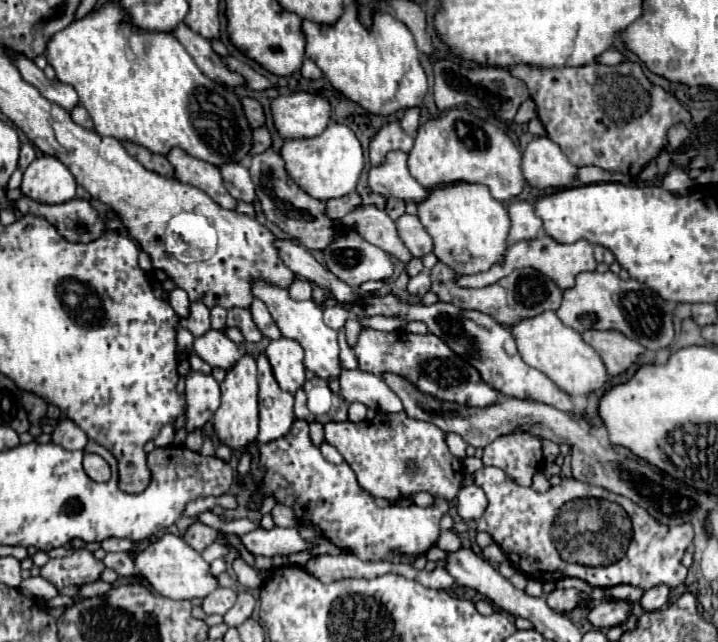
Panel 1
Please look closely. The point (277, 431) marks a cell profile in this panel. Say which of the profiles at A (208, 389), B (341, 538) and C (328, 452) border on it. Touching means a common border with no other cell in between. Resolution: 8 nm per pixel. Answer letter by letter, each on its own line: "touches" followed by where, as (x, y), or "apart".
A: apart
B: touches (278, 438)
C: apart

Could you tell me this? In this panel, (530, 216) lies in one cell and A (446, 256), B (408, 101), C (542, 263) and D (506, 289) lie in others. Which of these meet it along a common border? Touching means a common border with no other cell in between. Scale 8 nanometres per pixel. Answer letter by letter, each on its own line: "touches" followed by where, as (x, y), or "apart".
A: touches (510, 224)
B: apart
C: touches (526, 240)
D: apart

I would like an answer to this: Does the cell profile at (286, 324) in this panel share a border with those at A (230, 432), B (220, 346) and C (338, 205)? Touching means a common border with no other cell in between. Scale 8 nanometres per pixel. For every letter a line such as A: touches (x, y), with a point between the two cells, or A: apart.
A: apart
B: apart
C: apart

